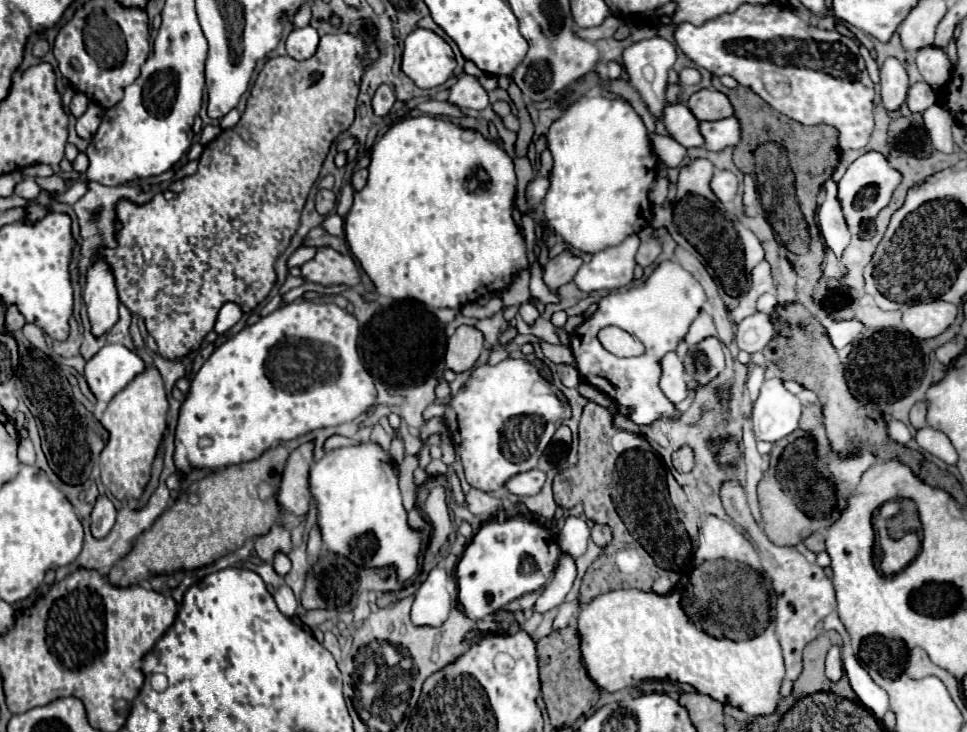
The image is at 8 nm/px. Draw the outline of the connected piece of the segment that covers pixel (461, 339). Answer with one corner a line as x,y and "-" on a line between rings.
459,326
449,338
445,352
445,368
455,374
467,372
475,366
481,350
485,346
483,334
473,326

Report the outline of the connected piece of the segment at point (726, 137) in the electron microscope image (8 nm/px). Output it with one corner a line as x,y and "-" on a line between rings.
731,116
725,120
717,120
717,122
699,122
699,132
705,138
705,144
703,144
705,150
721,152
729,146
739,144
741,126
739,126
737,118

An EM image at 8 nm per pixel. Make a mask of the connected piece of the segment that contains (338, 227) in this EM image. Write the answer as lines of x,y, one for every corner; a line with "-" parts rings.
329,214
329,216
323,220
321,226
323,226
325,232
331,234
331,236
343,236
343,218
337,216
337,214

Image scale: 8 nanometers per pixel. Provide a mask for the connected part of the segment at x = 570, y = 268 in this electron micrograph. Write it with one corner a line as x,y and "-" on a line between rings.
567,250
549,260
543,268
543,282
551,292
557,292
563,284
569,284
575,276
575,272
581,268
583,260
577,256
571,256

